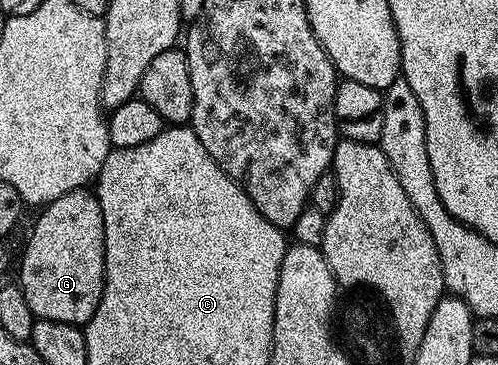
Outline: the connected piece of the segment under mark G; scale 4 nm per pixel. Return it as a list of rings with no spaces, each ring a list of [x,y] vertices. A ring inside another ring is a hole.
[[[90,189],[74,190],[42,207],[39,219],[27,238],[23,259],[18,259],[17,285],[25,292],[25,301],[35,313],[36,319],[44,318],[82,327],[93,316],[103,295],[103,217],[101,204]]]

